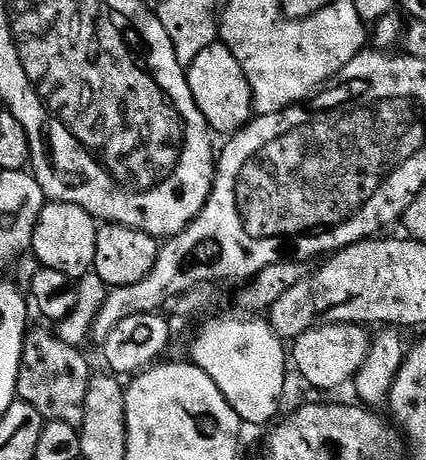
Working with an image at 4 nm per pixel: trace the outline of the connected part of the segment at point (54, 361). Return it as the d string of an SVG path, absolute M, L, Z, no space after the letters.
M31 328L24 339L20 355L17 400L36 407L36 411L40 411L46 421L81 426L84 419L84 399L88 395L92 376L90 365L82 353L81 348L64 343L53 328Z

